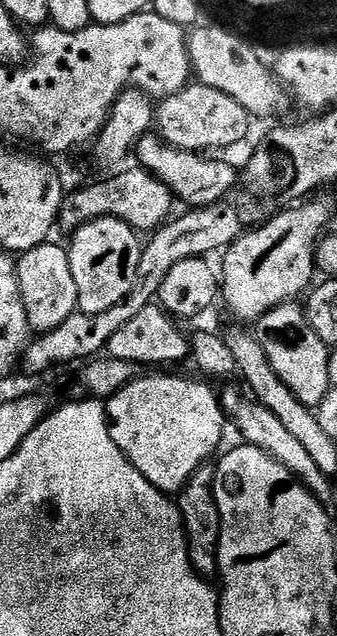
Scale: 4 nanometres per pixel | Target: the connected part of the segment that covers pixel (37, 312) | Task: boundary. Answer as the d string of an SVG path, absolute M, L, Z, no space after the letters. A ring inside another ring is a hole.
M54 243L41 244L17 257L18 281L20 294L24 298L24 310L28 314L31 329L38 334L58 328L60 322L64 322L64 318L78 311L76 278L72 278L70 253L63 245L61 248Z

